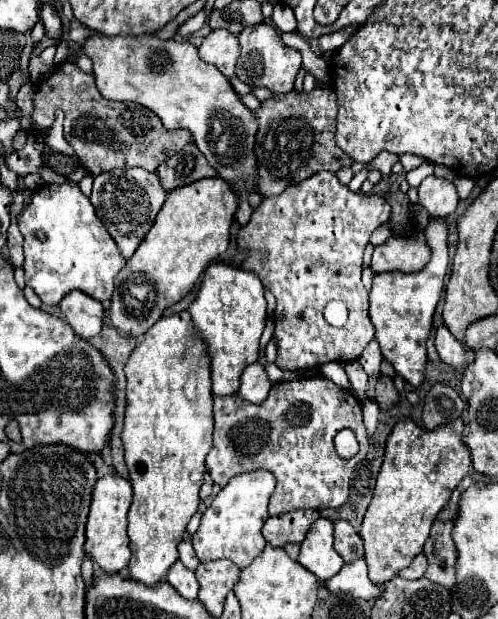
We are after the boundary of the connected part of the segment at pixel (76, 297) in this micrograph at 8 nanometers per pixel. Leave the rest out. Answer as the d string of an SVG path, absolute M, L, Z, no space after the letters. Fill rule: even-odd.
M73 290L61 300L61 312L65 314L71 328L81 338L93 338L103 328L105 308L95 298L89 298L87 294L81 294L81 290Z

